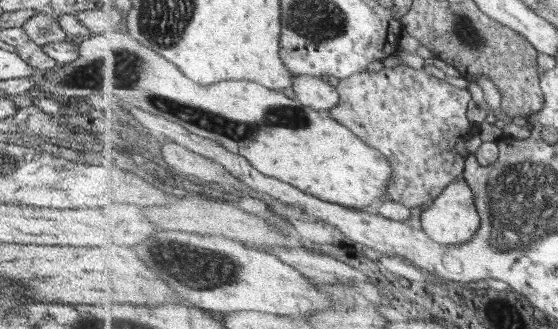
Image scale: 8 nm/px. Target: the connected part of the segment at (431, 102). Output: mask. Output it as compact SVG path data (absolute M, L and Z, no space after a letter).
M407 67L383 68L380 71L365 71L342 79L337 87L340 102L327 113L339 123L351 128L353 133L375 145L390 161L393 175L387 188L387 195L407 207L421 207L432 204L456 179L463 177L465 161L470 151L467 144L478 137L478 129L470 120L468 110L472 93L468 88L459 88L447 81L439 80L425 69Z

